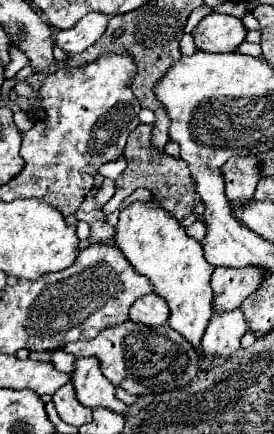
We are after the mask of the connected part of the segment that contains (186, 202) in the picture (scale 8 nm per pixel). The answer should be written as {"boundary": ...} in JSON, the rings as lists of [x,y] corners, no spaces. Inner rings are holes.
{"boundary":[[[139,124],[135,128],[135,132],[131,132],[127,146],[125,146],[127,168],[115,180],[117,190],[115,190],[113,198],[103,206],[103,213],[106,216],[116,211],[125,198],[129,194],[133,194],[133,190],[137,190],[137,188],[147,188],[149,192],[159,192],[159,196],[163,196],[163,204],[167,204],[167,210],[179,220],[183,220],[185,216],[191,216],[193,208],[201,202],[201,196],[197,194],[195,180],[189,172],[187,162],[177,156],[169,156],[165,152],[159,152],[151,144],[151,136],[153,136],[153,126],[149,126],[149,124]]]}

